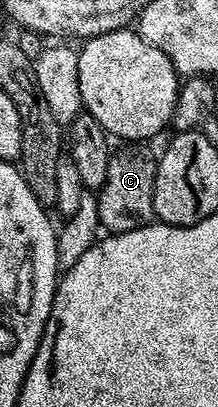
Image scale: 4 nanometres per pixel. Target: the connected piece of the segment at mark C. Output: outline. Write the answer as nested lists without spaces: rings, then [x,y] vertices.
[[[121,145],[107,163],[106,183],[96,192],[98,221],[106,232],[118,235],[147,227],[155,219],[155,177],[158,156],[149,145]]]

